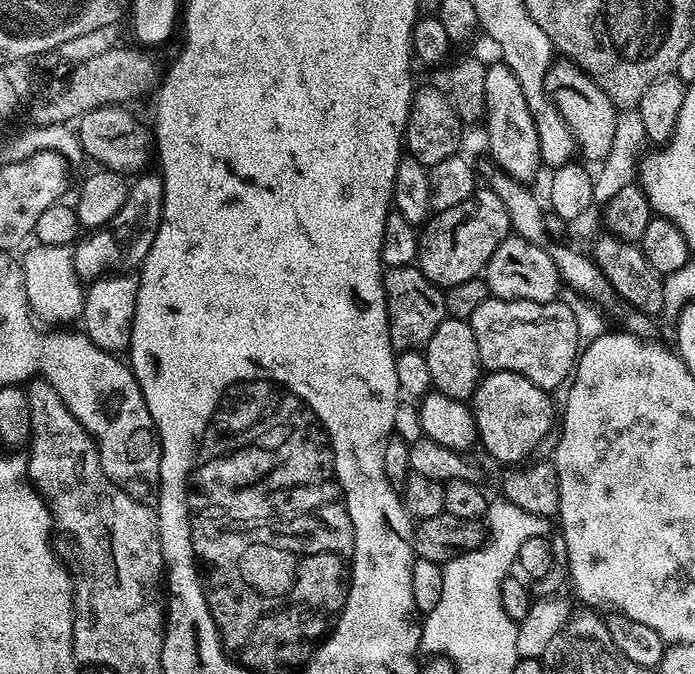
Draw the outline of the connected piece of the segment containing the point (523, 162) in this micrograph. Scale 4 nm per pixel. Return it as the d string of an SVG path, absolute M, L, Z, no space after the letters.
M502 62L489 63L485 70L485 109L488 122L488 148L496 159L495 167L507 176L521 182L532 182L536 171L542 168L540 147L538 146L538 130L534 126L534 118L530 114L530 106L526 106L526 98L522 94L522 86L518 86L518 78L514 78L514 70L510 70Z

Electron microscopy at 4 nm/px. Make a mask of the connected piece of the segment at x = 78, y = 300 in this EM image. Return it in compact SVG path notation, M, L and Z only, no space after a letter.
M45 244L31 245L25 249L21 257L21 268L23 270L23 277L26 278L26 292L29 309L37 319L40 318L44 322L54 322L53 325L62 322L70 322L74 319L76 321L83 315L84 310L84 290L79 286L79 277L75 271L75 251L71 245L68 246L46 246Z

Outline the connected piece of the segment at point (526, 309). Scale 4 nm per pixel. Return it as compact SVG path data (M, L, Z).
M489 298L482 302L482 306L478 306L478 310L474 310L470 323L474 330L474 338L478 342L481 369L488 372L522 374L522 378L530 378L530 382L545 390L553 390L552 388L558 387L560 383L563 385L571 377L581 353L574 313L565 302L543 304L529 300Z

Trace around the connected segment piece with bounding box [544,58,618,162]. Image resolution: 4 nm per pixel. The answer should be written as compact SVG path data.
M567 58L557 59L551 65L548 73L545 74L544 88L558 114L568 123L570 134L576 140L579 155L584 155L585 161L601 162L606 159L613 145L615 120L618 113L610 97L581 68L577 68Z

